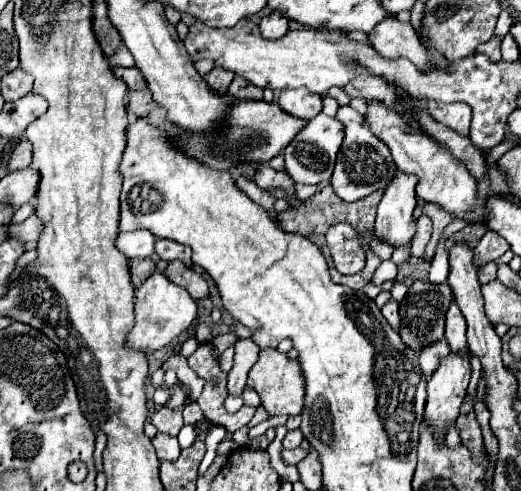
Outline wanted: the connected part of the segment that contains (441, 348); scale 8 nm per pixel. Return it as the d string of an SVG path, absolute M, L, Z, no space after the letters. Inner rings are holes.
M445 339L435 341L435 343L427 345L425 349L421 349L421 353L419 353L421 373L425 373L425 377L429 377L433 373L433 369L437 369L437 363L441 363L441 357L447 357L449 353L451 353L451 349Z

